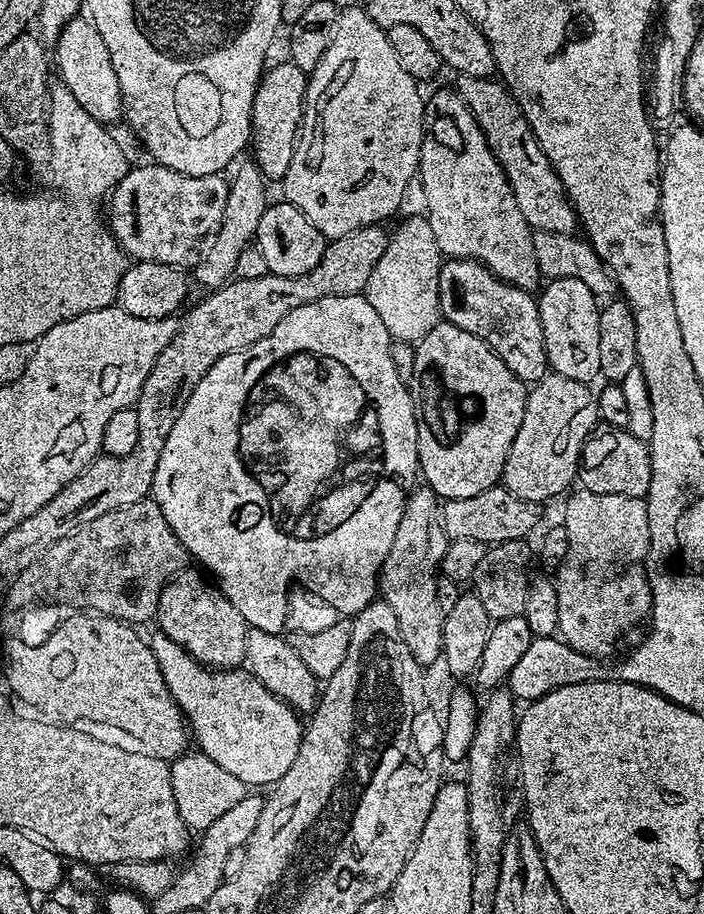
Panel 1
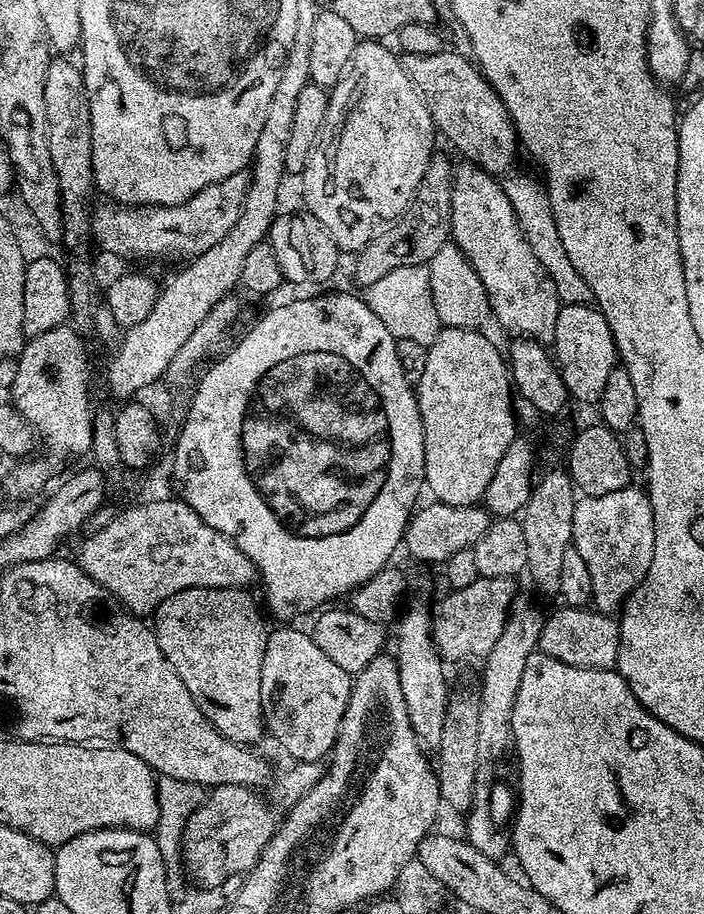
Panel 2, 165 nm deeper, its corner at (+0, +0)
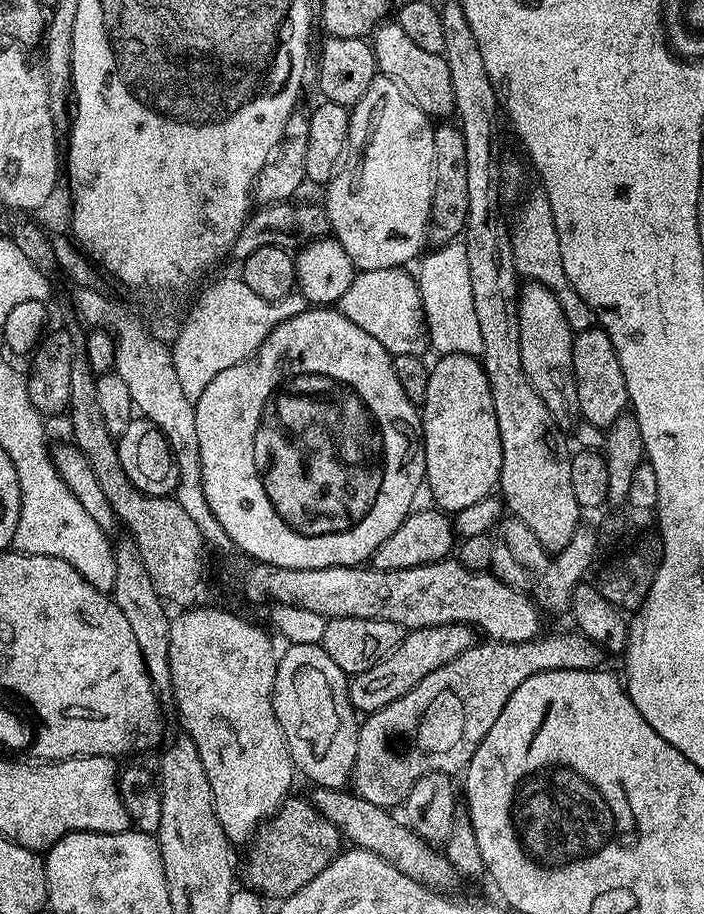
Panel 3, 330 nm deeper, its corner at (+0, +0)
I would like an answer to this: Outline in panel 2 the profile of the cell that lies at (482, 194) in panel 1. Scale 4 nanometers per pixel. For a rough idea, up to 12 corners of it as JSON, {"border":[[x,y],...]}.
{"border":[[455,169],[451,243],[509,337],[551,345],[562,307],[501,181]]}

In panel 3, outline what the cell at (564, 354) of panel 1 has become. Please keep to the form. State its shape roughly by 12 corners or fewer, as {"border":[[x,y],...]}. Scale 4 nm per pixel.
{"border":[[603,328],[572,338],[579,415],[607,430],[629,407]]}

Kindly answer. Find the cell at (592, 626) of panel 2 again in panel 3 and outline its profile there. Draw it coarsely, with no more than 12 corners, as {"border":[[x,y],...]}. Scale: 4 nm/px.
{"border":[[572,631],[482,640],[360,724],[350,782],[391,809],[459,775],[534,674],[595,669]]}

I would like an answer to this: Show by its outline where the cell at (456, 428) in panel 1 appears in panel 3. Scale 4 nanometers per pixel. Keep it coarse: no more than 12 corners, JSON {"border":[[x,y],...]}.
{"border":[[440,356],[422,405],[426,488],[466,510],[497,491],[483,363]]}

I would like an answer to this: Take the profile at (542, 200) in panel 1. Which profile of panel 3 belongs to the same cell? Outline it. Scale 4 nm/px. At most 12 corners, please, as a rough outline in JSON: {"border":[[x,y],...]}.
{"border":[[394,22],[370,43],[379,75],[429,118],[456,103],[450,66]]}

